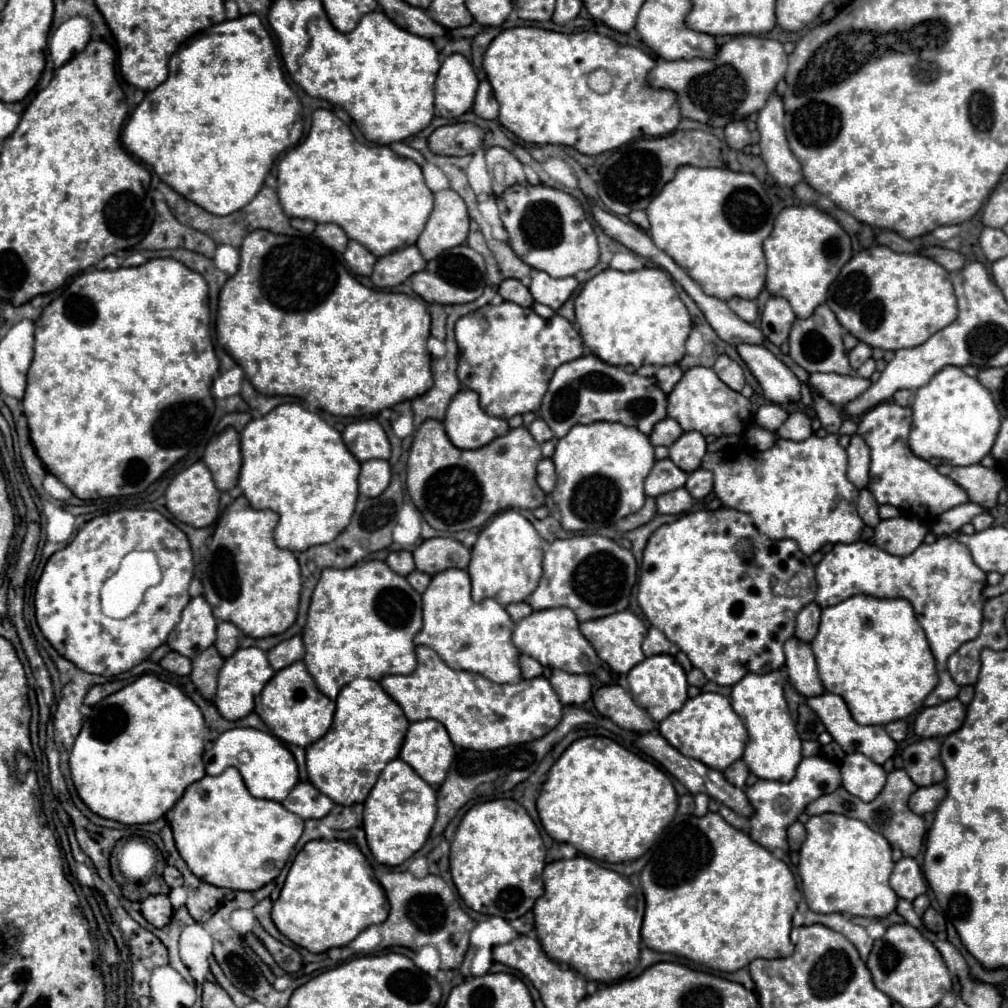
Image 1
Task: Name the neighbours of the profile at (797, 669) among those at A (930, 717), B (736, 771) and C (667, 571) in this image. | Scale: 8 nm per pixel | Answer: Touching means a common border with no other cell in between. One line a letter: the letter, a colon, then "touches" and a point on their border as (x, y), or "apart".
A: apart
B: apart
C: touches (783, 651)

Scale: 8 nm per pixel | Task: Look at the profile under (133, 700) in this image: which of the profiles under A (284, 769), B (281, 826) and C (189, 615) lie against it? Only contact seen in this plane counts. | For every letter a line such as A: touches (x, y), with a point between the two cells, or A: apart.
A: touches (203, 762)
B: touches (184, 791)
C: apart

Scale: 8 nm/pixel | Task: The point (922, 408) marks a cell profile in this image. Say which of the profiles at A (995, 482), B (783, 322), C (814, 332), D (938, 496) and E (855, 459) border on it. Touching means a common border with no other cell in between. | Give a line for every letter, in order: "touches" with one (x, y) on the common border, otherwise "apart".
A: touches (957, 465)
B: apart
C: apart
D: touches (909, 444)
E: apart

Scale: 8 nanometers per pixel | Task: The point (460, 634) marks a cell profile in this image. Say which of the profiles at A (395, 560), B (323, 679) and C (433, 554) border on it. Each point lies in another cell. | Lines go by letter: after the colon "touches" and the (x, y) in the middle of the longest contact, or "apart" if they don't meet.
A: apart
B: touches (422, 620)
C: touches (448, 569)

